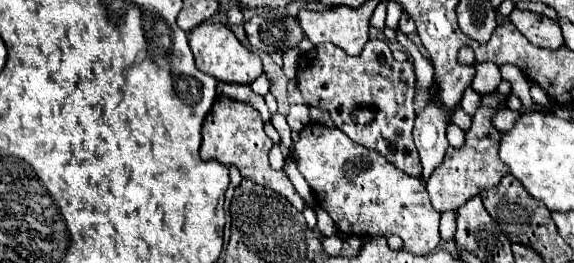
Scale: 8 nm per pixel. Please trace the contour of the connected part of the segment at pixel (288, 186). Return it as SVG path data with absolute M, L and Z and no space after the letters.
M218 97L212 111L204 119L200 153L206 155L206 159L216 159L228 167L236 165L244 179L250 179L252 183L264 185L264 187L280 193L294 208L302 211L306 205L290 179L284 175L284 171L274 171L270 167L270 163L268 163L270 147L272 147L272 139L264 133L264 123L260 119L260 113L254 107L228 99L228 97Z

